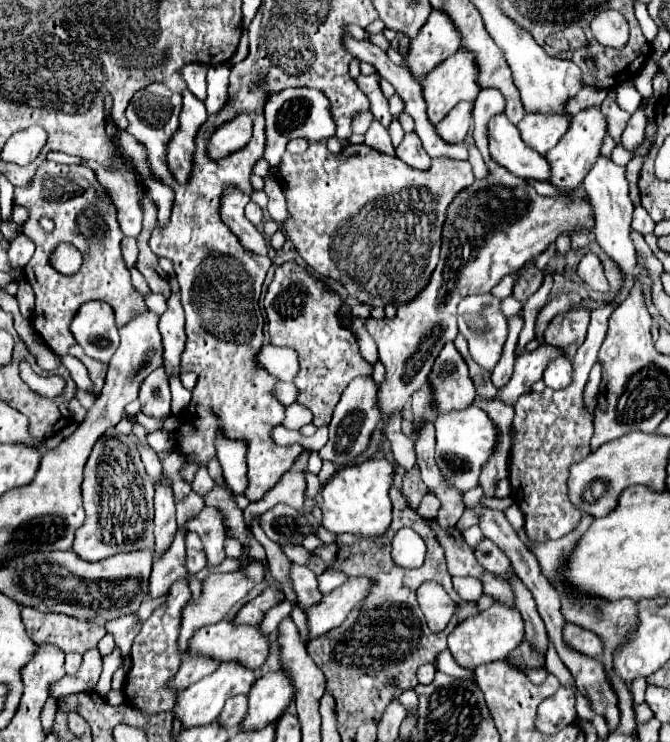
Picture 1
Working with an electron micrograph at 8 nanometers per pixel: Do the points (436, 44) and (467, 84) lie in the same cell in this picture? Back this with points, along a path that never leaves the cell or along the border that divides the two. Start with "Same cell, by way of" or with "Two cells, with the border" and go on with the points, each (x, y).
Two cells, with the border (420, 81), (441, 64), (443, 60), (449, 59), (449, 56), (455, 54), (462, 45)

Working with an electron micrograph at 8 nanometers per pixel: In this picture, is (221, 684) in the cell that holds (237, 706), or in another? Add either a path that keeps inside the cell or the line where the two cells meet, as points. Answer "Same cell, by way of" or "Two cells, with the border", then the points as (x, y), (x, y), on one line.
Two cells, with the border (216, 722), (229, 698), (241, 694), (248, 695)

